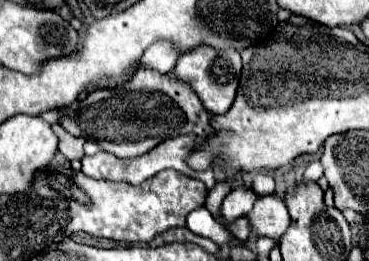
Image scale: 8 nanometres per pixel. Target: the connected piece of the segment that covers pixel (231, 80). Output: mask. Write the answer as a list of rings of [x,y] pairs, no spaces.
[[[192,48],[192,52],[180,54],[172,74],[184,82],[190,82],[190,86],[194,88],[194,92],[198,94],[198,98],[202,100],[204,108],[210,114],[224,114],[234,102],[240,70],[242,70],[240,52],[232,52],[232,48],[224,52],[220,52],[218,48]]]

